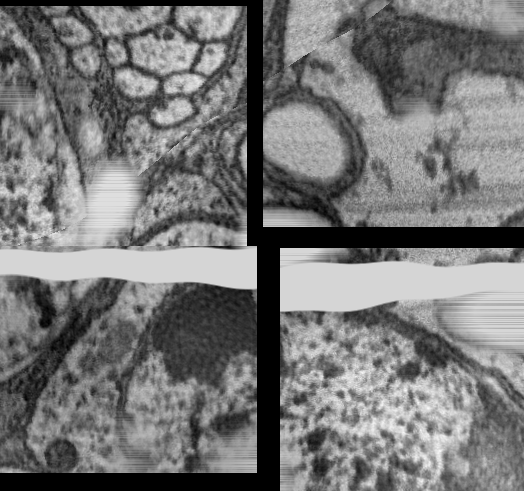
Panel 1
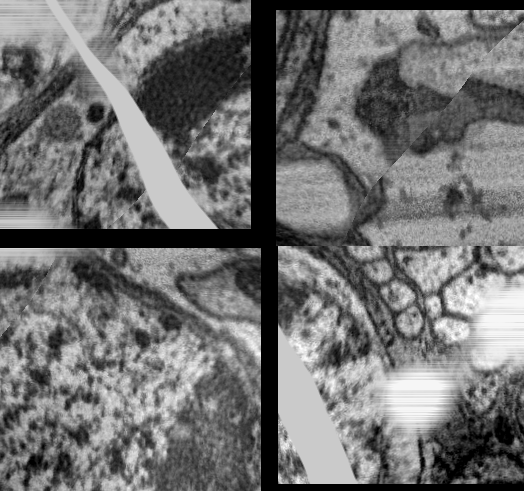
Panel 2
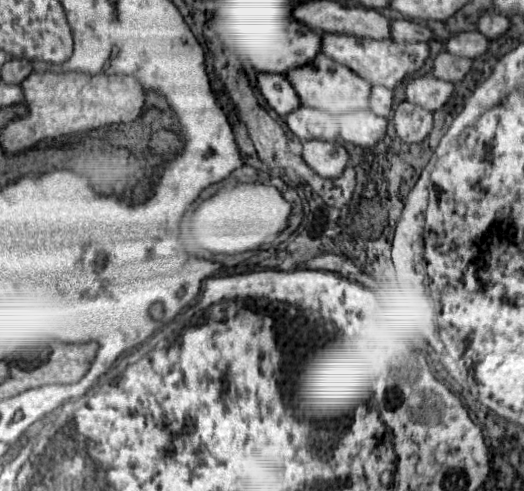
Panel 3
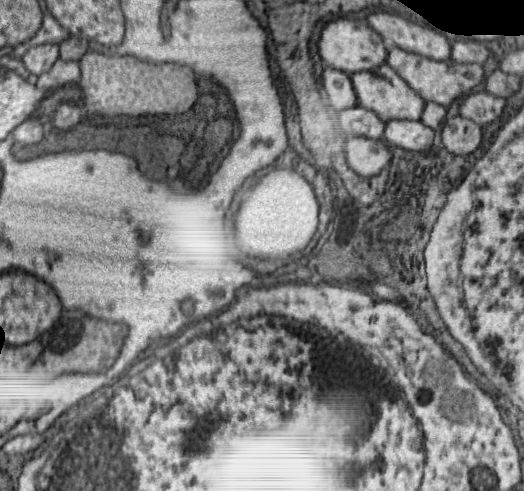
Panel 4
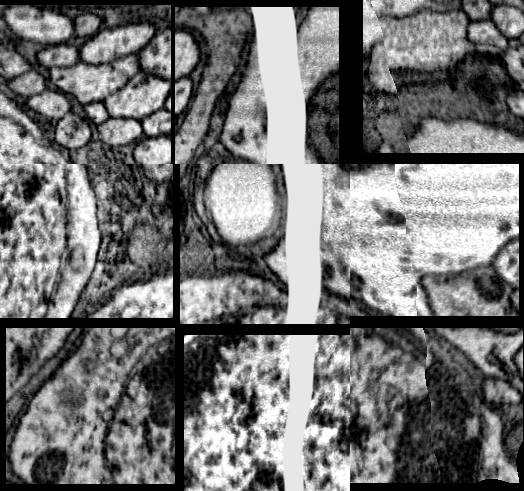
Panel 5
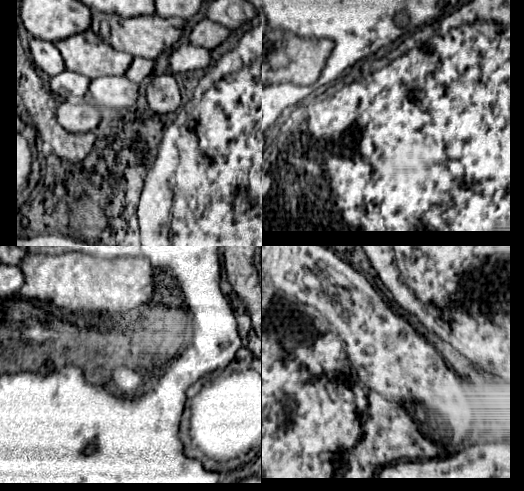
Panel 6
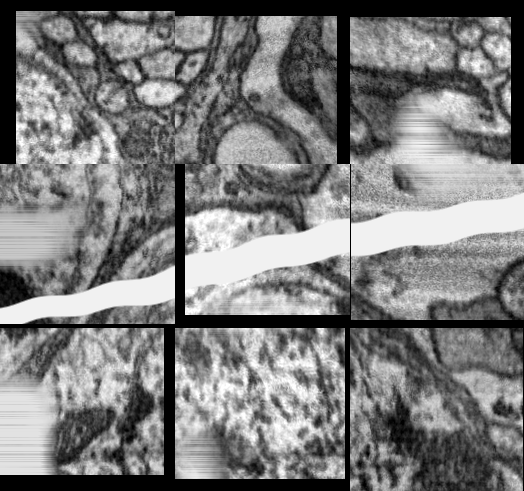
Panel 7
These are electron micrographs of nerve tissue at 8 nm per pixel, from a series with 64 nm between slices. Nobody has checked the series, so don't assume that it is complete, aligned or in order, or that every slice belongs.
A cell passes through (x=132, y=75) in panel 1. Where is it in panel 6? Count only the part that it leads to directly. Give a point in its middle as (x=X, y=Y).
(x=119, y=93)

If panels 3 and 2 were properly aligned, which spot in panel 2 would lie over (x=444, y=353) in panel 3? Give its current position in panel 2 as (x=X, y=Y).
(x=53, y=70)

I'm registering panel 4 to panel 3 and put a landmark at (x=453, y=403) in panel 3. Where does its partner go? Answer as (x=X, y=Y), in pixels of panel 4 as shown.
(x=486, y=404)

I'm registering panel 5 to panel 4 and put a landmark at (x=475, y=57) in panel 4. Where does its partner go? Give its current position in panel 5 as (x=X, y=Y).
(x=59, y=58)

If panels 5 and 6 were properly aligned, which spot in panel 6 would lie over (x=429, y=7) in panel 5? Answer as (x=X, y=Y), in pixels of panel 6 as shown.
(x=67, y=251)

